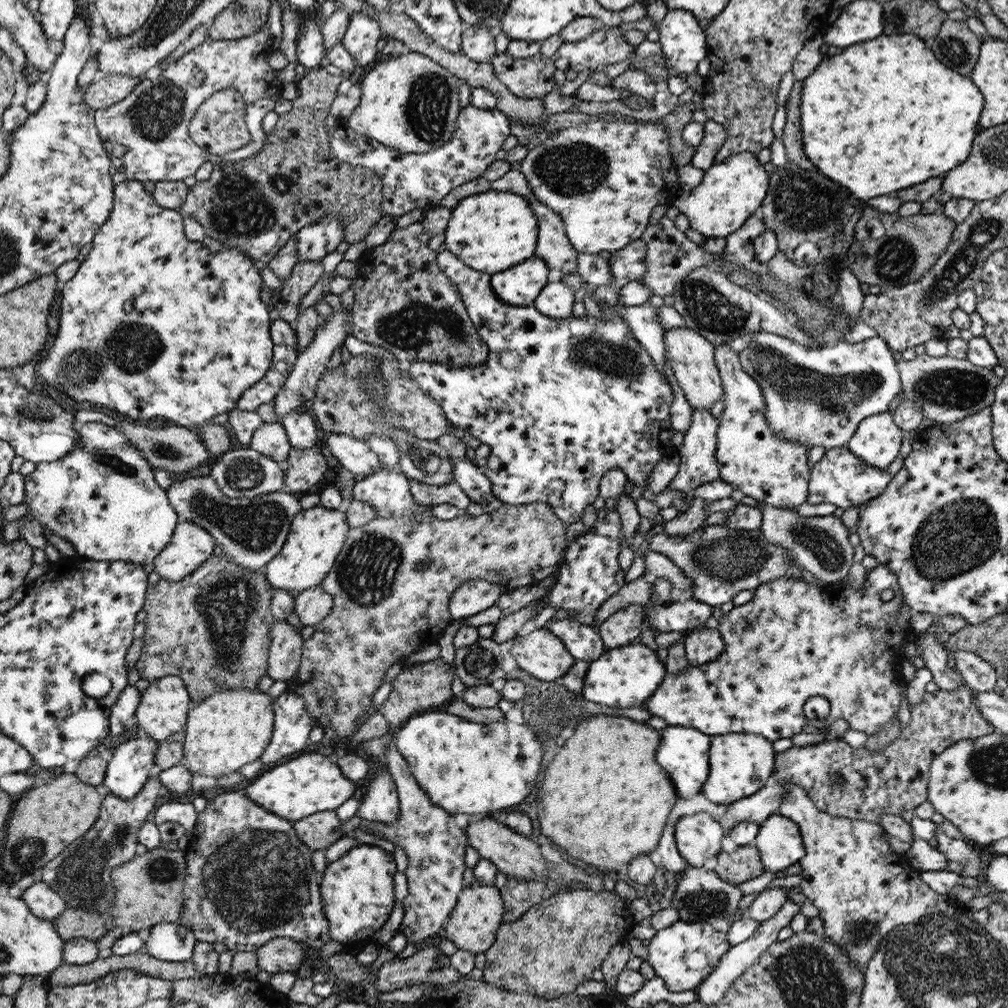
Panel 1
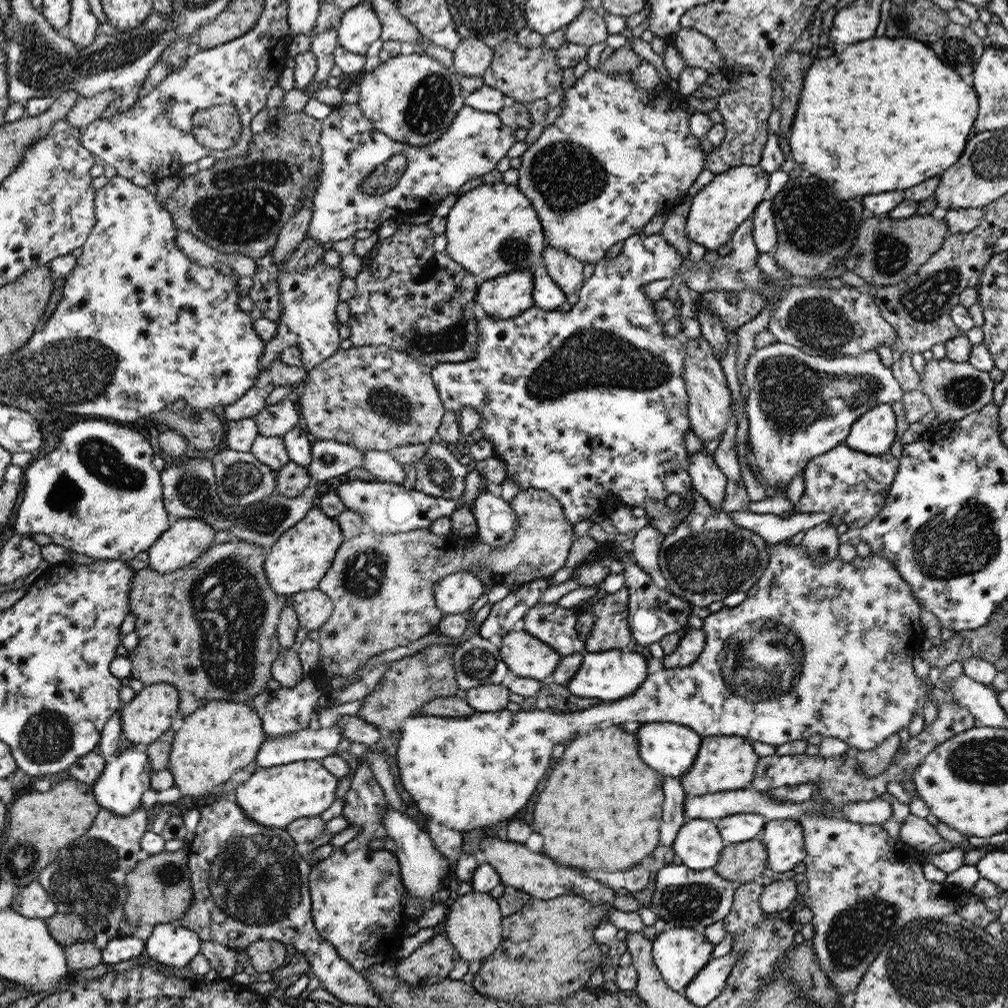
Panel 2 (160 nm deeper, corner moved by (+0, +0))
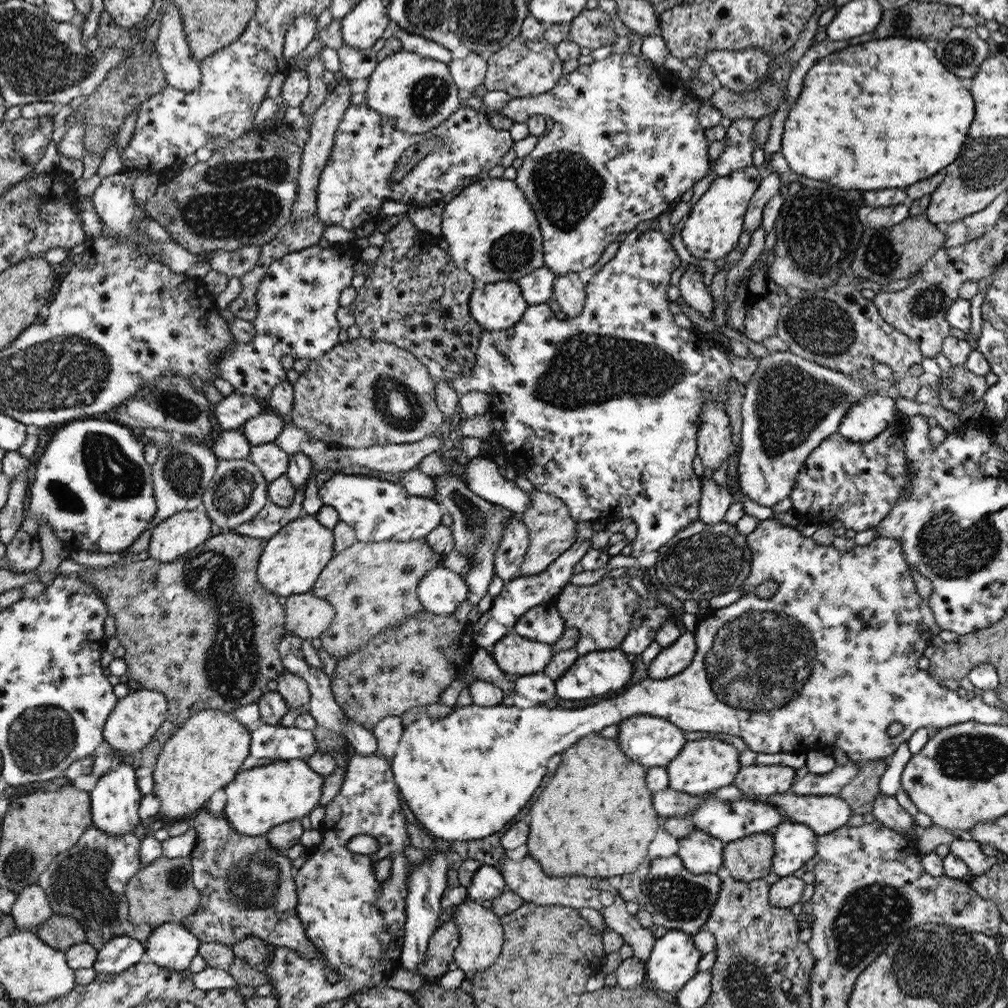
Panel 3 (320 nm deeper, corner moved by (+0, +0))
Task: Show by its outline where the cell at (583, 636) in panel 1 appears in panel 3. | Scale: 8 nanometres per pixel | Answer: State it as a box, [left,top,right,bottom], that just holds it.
[513,600,566,645]

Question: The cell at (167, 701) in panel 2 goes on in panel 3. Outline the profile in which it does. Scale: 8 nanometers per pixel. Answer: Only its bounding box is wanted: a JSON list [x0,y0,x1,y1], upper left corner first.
[105,689,169,753]

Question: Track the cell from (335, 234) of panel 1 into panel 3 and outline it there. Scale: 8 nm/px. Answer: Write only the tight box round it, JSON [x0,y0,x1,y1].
[317,102,512,230]

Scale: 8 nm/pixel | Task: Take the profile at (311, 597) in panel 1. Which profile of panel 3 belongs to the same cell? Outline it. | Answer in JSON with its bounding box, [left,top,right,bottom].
[286,592,336,640]

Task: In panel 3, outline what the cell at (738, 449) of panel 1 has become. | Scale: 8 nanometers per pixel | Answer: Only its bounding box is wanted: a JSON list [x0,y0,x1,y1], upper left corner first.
[678,264,714,320]

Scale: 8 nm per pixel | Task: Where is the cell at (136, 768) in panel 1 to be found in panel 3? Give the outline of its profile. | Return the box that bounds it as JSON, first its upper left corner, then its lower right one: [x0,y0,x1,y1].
[89,762,142,836]

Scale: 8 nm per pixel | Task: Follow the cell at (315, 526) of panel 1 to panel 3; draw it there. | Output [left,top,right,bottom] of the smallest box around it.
[257,513,335,596]

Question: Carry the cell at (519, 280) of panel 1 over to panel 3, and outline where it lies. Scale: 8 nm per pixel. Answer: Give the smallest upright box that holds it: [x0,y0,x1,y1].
[469,281,530,331]

